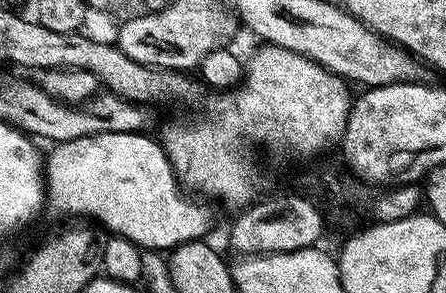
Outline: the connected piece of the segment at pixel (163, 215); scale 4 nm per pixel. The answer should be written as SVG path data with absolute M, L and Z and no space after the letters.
M105 132L54 144L44 160L49 211L70 216L66 218L89 218L107 233L128 238L143 250L173 250L189 240L203 239L214 220L211 205L185 200L166 151L152 137L141 132Z

